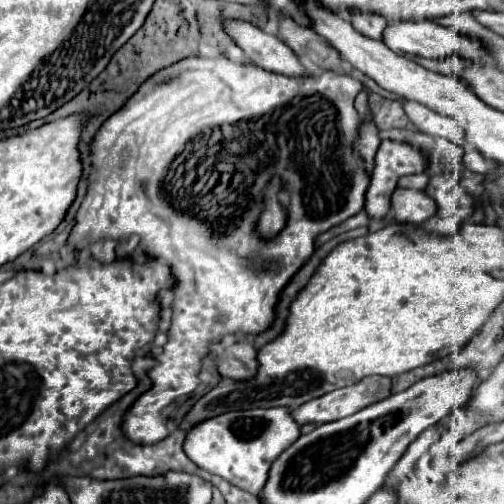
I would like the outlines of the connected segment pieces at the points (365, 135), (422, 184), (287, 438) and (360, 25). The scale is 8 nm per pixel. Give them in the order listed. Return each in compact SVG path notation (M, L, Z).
M362 124L360 128L360 138L358 138L358 152L360 152L360 160L366 166L368 172L372 172L374 168L374 154L380 146L380 138L378 138L378 128L372 124Z
M410 174L410 176L402 176L398 180L398 188L414 188L414 190L424 190L428 186L430 178L426 174Z
M252 408L226 412L194 426L186 436L184 452L192 458L192 462L198 462L200 468L226 478L250 494L256 494L262 490L268 470L278 454L298 438L300 426L294 422L290 408Z
M354 14L350 18L350 22L354 24L356 30L360 30L360 34L364 34L368 38L374 38L374 40L382 40L382 34L388 26L386 18L376 16L376 14Z

